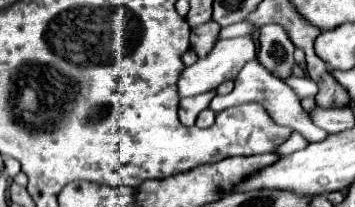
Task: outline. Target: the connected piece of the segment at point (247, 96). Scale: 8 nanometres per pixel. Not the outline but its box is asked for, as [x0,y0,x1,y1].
[210,62,328,142]

